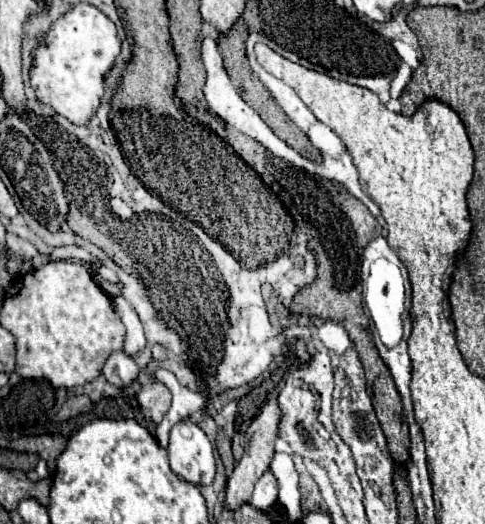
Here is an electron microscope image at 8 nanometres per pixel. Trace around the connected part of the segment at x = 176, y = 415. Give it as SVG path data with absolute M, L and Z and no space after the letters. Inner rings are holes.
M158 369L158 371L156 371L156 377L172 391L172 405L170 405L168 413L164 415L162 423L160 423L158 429L156 429L156 439L158 439L158 443L160 443L162 447L168 447L170 429L172 429L178 421L186 419L190 413L204 409L206 399L204 399L200 393L182 387L182 385L176 381L176 377L174 377L170 371L166 371L166 369Z

